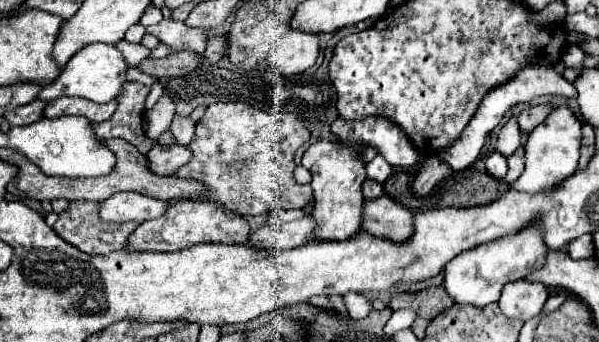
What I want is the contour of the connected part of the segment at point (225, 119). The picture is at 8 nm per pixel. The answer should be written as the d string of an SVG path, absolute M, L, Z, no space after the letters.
M214 103L198 121L196 135L188 145L192 149L192 159L176 175L182 179L202 181L208 187L204 199L222 203L238 215L262 215L274 209L302 209L312 197L312 189L296 183L294 155L308 139L310 129L294 113L268 113L248 103Z

